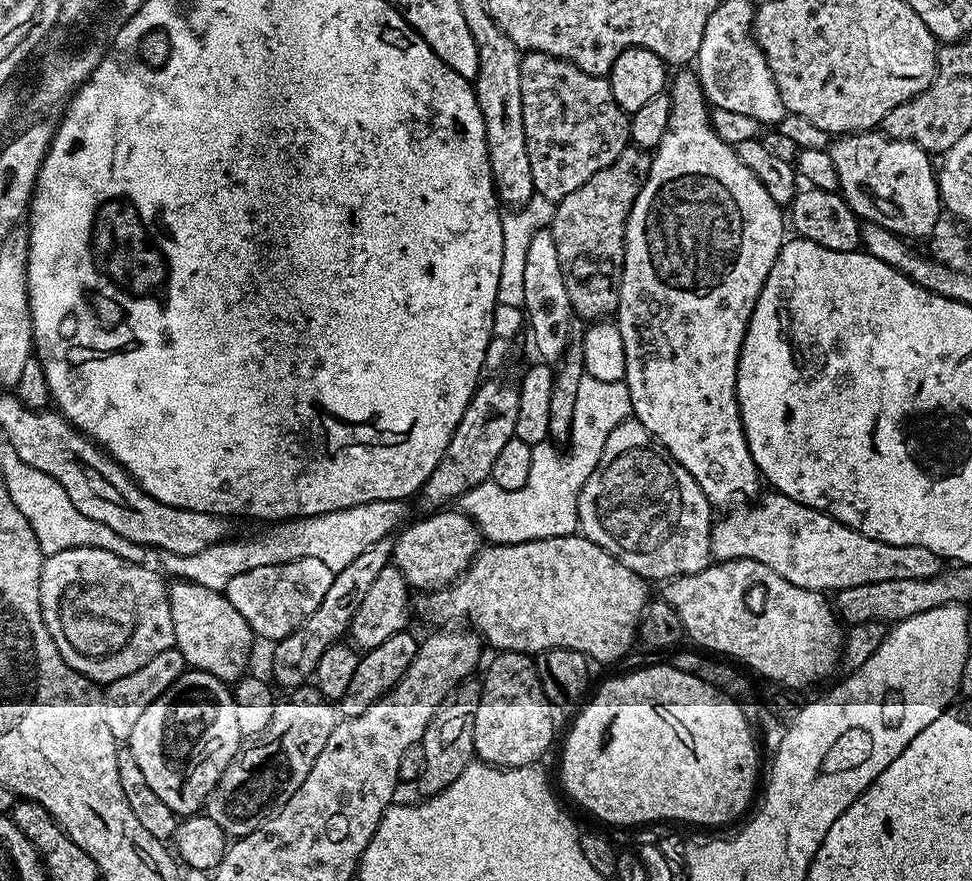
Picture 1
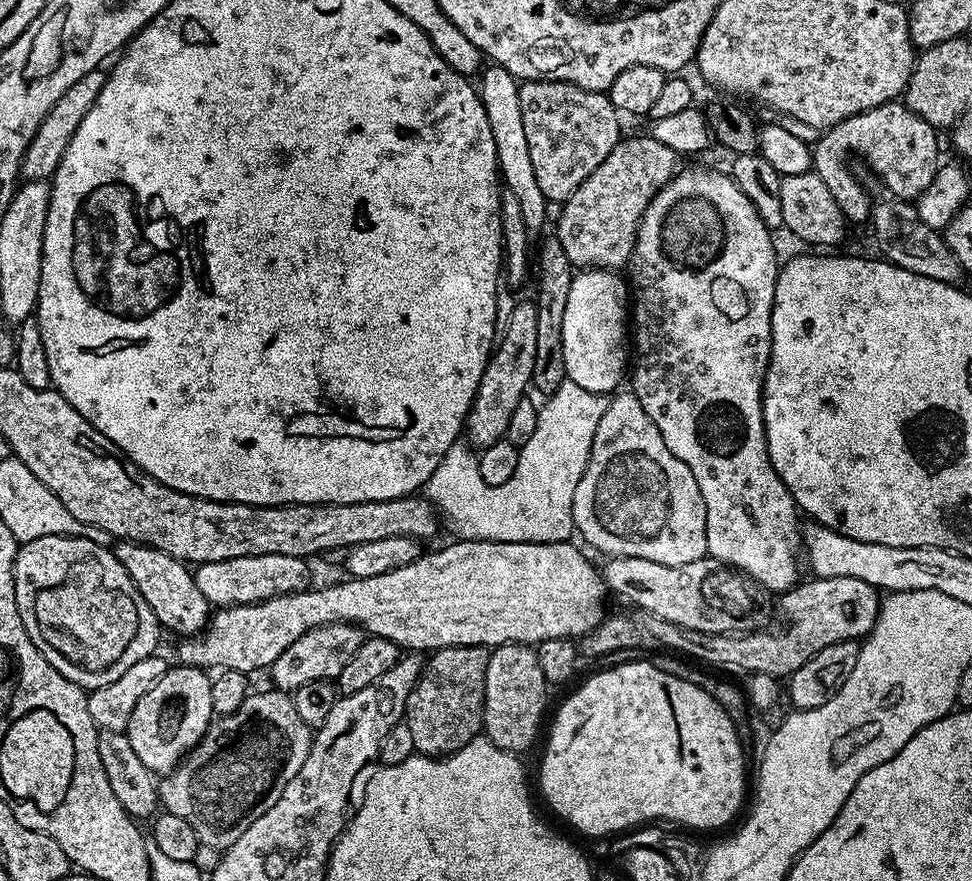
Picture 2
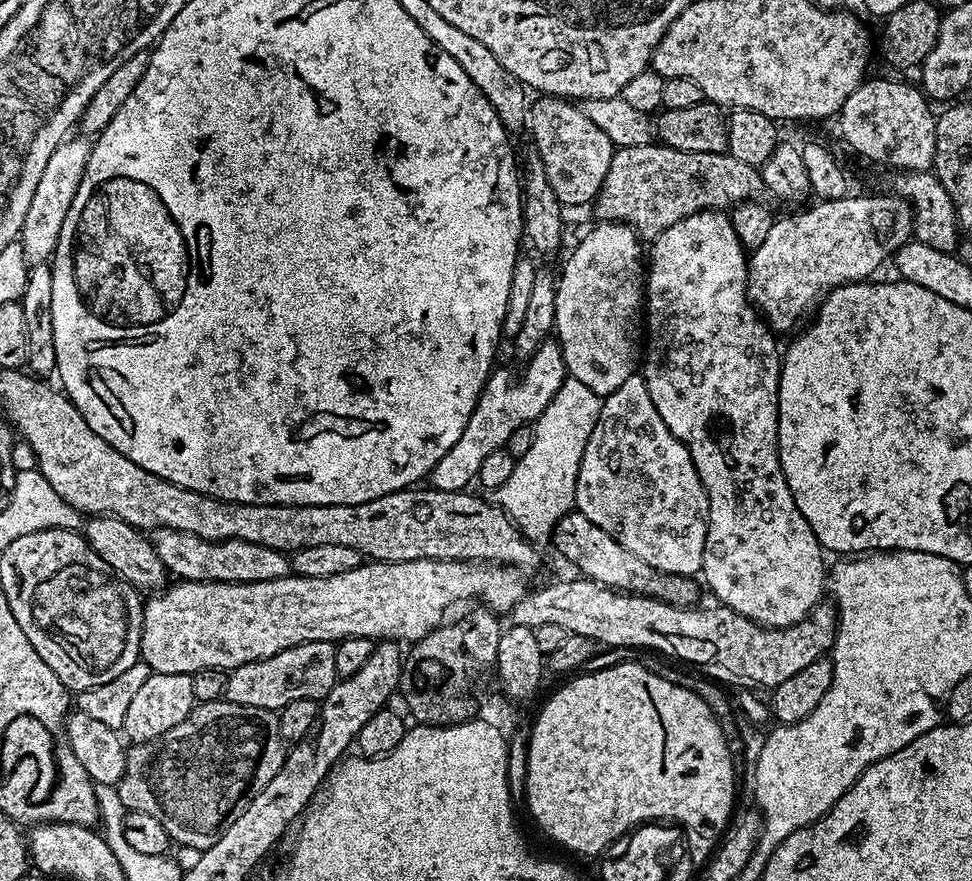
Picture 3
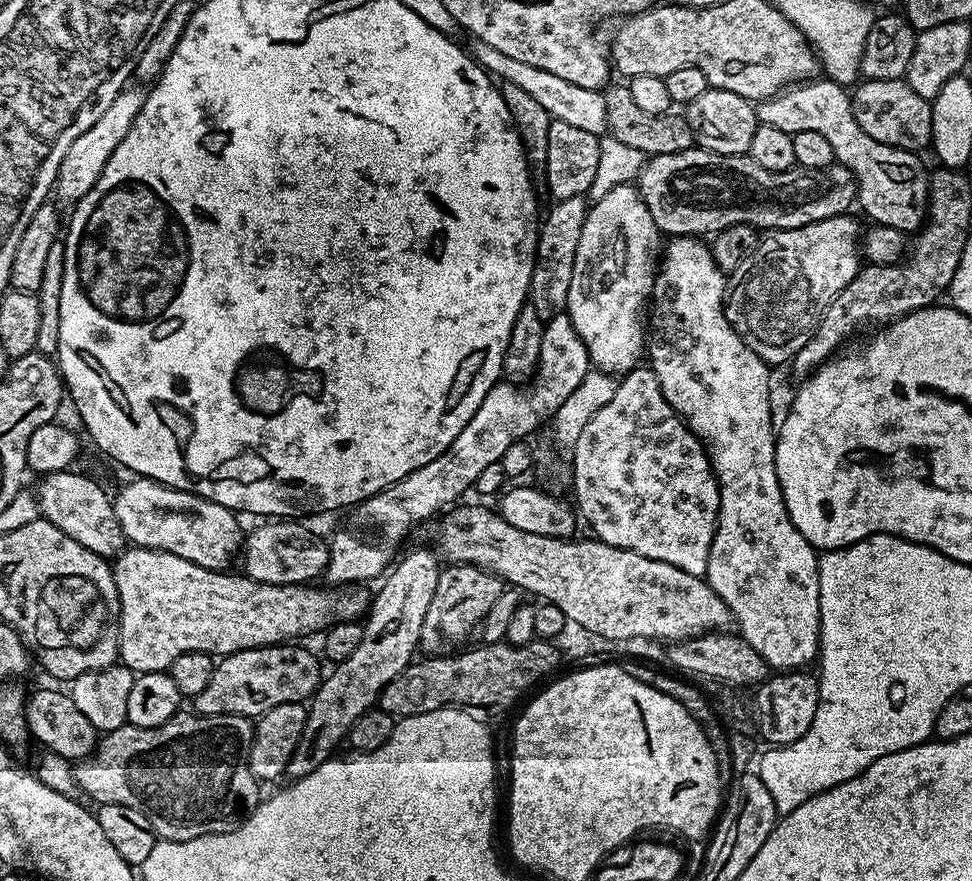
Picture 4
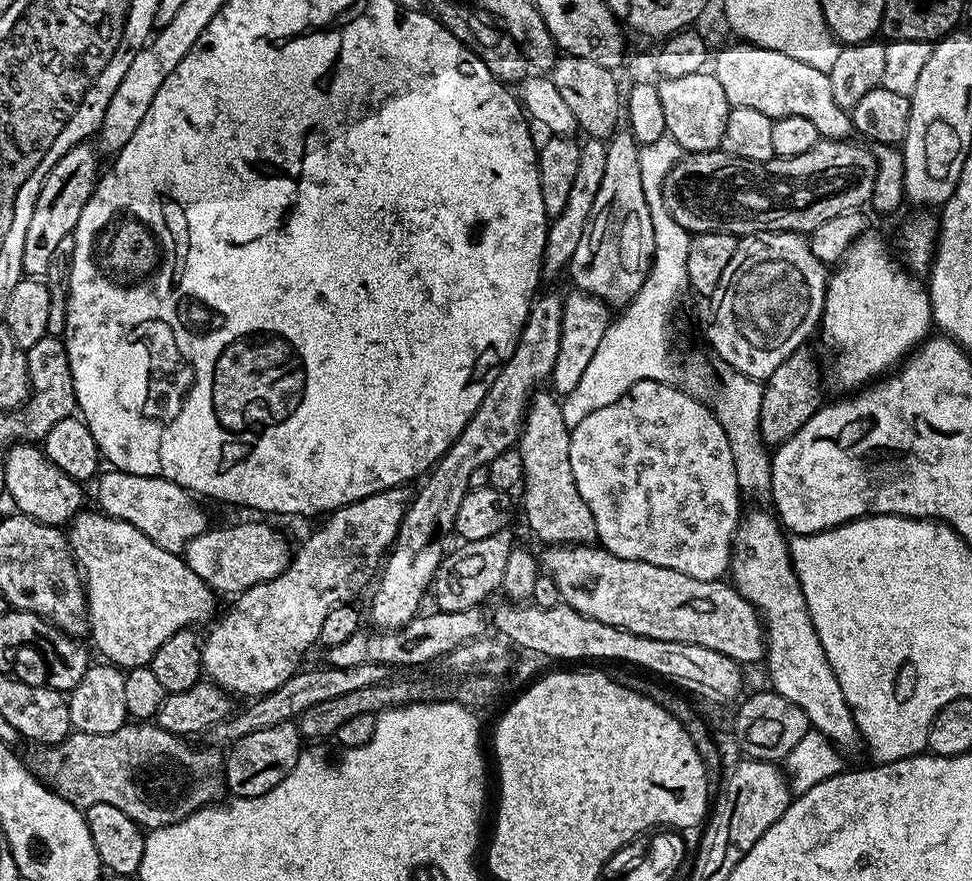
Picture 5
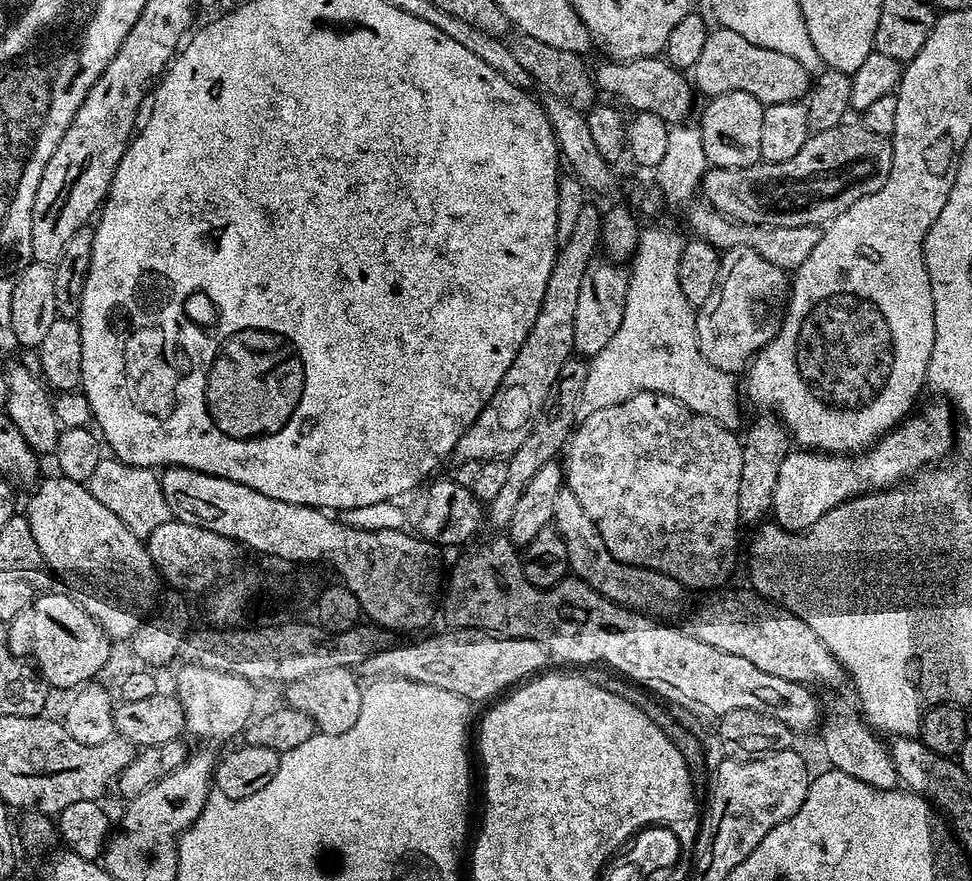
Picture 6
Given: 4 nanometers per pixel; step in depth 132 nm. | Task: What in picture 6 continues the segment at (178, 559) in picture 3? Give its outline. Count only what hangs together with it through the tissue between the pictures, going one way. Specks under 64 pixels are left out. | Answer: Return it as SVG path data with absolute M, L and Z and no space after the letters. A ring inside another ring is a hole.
M101 458L94 474L86 481L86 486L106 510L118 514L122 522L130 530L130 534L146 538L158 526L172 519L170 506L166 506L166 494L162 494L160 477L153 469L139 468L115 458Z

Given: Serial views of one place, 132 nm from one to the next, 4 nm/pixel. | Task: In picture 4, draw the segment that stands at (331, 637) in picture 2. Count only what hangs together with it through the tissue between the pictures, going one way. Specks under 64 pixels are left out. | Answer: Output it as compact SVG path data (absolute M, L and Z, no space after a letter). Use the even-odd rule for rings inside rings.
M299 643L269 644L266 648L251 648L222 656L216 660L214 674L203 688L202 694L194 697L194 711L198 716L247 716L259 718L264 713L286 702L303 704L311 701L320 687L321 661L308 648L299 648Z

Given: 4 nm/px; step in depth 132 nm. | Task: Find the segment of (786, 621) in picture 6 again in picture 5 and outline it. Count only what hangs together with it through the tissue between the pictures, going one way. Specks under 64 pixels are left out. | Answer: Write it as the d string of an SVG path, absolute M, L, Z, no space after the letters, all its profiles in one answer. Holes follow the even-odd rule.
M557 544L547 549L548 553L542 556L542 564L546 569L546 574L550 578L554 578L554 582L558 586L558 594L561 601L570 608L578 608L584 616L595 616L598 622L606 622L607 624L615 624L622 630L627 632L635 632L643 634L646 638L658 638L659 640L683 640L691 642L698 646L706 646L707 648L716 648L718 654L726 654L732 657L737 664L747 666L747 664L756 664L765 659L766 656L766 633L764 631L764 622L760 619L755 606L746 598L742 598L742 594L734 590L731 583L725 582L723 579L718 580L699 580L698 578L690 578L690 574L678 574L678 570L670 570L666 566L650 566L650 562L638 562L637 560L620 560L614 554L605 552L599 546L591 546L585 544Z

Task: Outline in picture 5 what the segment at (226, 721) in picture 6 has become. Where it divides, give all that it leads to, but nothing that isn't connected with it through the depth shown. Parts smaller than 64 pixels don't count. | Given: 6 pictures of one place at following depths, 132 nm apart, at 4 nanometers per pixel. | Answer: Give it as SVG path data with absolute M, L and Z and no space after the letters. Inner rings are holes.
M404 486L387 488L378 494L370 494L358 502L337 508L335 512L331 513L331 515L325 519L328 521L326 521L300 549L298 547L295 549L292 560L286 566L286 570L282 570L282 574L278 574L278 578L270 578L258 586L250 586L250 590L239 593L239 595L235 597L236 605L233 606L232 612L226 613L225 616L221 618L220 624L213 623L211 625L213 628L209 630L208 636L206 632L206 635L203 637L203 675L211 680L213 684L224 689L225 692L235 694L237 697L240 695L248 696L244 698L255 698L257 696L264 696L268 692L278 690L278 686L282 686L282 682L286 682L286 678L290 678L301 667L300 659L303 658L304 651L306 651L312 643L315 645L317 641L319 641L320 635L322 634L322 621L325 620L326 614L330 614L330 610L334 610L338 606L355 601L355 596L358 595L368 583L369 587L369 585L373 583L374 577L381 571L382 565L389 555L392 545L396 543L396 535L402 526L402 518L406 514L406 510L409 506L410 492L407 492L408 490L409 489Z

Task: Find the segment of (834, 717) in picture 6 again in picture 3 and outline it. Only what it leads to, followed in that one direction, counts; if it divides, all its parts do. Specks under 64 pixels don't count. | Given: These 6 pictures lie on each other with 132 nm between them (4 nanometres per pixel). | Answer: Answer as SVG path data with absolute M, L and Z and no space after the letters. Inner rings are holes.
M705 210L705 211L702 211L702 212L696 212L696 213L695 213L695 214L694 214L694 215L693 215L693 216L685 216L685 217L683 217L683 218L681 218L681 219L680 219L680 220L679 220L679 221L678 221L678 223L676 223L676 224L669 224L669 225L668 225L668 227L667 227L667 228L665 228L665 229L663 229L663 231L661 231L661 233L660 233L660 235L659 235L659 236L657 236L657 237L655 237L655 239L653 239L653 240L652 240L652 241L651 241L651 244L652 244L652 252L651 252L651 248L650 248L650 255L649 255L649 256L648 256L648 257L647 257L647 260L646 260L646 344L647 344L647 340L648 340L648 361L646 361L646 362L645 362L645 364L644 364L644 361L643 361L643 364L642 364L642 375L643 375L643 377L644 377L644 381L645 381L645 382L646 382L646 386L647 386L647 387L648 387L648 389L649 389L649 390L650 390L650 398L651 398L651 399L652 399L652 401L653 401L653 402L654 402L654 406L655 406L655 407L656 407L656 409L657 409L657 410L658 410L658 414L662 414L662 422L666 422L666 426L670 426L670 434L674 434L674 438L678 438L678 439L679 439L679 440L680 440L680 441L681 441L681 442L683 442L683 444L685 444L685 446L686 446L686 447L688 447L688 449L689 449L689 450L690 450L690 454L691 454L691 455L692 455L692 461L693 461L693 462L694 462L694 466L695 466L695 467L696 467L696 469L697 469L697 470L698 470L698 474L699 474L699 475L700 475L700 481L701 481L701 482L702 482L702 486L703 486L703 487L704 487L704 489L705 489L705 490L706 490L706 494L707 494L707 495L708 495L708 529L707 529L707 530L706 530L706 546L705 546L705 547L704 547L704 566L703 566L703 569L702 569L702 577L703 577L703 576L704 576L704 580L705 580L705 582L706 582L706 583L708 583L708 588L709 588L709 590L710 590L710 591L712 591L712 592L713 592L713 594L714 594L714 595L716 595L716 596L717 596L717 598L718 598L718 599L720 599L720 600L717 600L717 601L719 601L719 603L720 603L720 604L721 604L721 605L723 605L723 607L725 607L725 608L729 608L729 609L730 609L730 610L734 610L734 611L735 611L735 612L736 612L736 613L737 613L737 614L739 614L739 615L740 615L740 616L745 616L745 617L746 617L746 618L750 618L750 619L751 619L751 620L752 620L752 621L753 621L753 622L755 622L755 623L756 623L756 624L760 624L760 625L762 625L762 626L763 626L763 628L785 628L785 627L786 627L786 626L794 626L794 625L795 625L795 624L797 624L797 623L798 623L798 622L802 622L802 618L806 618L806 617L807 617L807 616L808 616L808 615L809 615L809 614L811 614L811 612L812 612L812 608L813 608L813 607L814 607L814 606L815 606L815 604L818 604L818 603L821 603L821 600L822 600L822 597L823 597L823 596L820 596L820 595L822 595L822 594L823 594L823 592L824 592L824 595L825 595L825 592L826 592L826 564L825 564L825 568L824 568L824 556L825 556L825 557L826 557L826 552L825 552L825 549L823 549L823 548L821 548L821 547L820 547L820 543L819 543L819 542L818 542L818 538L817 538L817 537L816 537L816 535L815 535L815 534L814 534L814 530L810 530L810 522L806 522L806 518L802 518L802 510L798 510L798 506L797 506L797 505L796 505L796 503L795 503L795 502L794 502L794 494L790 494L790 486L789 486L789 485L788 485L788 483L787 483L787 482L786 482L786 478L785 478L785 477L784 477L784 471L783 471L783 470L782 470L782 466L781 466L781 465L780 465L780 447L779 447L779 446L778 446L778 402L779 402L779 401L780 401L780 370L781 370L781 367L782 367L782 352L781 352L781 349L779 349L779 350L778 350L778 349L776 349L776 340L777 340L777 337L776 337L776 336L775 336L775 335L773 335L773 333L772 333L772 332L771 332L771 331L770 331L770 329L769 329L769 327L768 327L768 325L767 325L767 323L765 323L765 321L764 321L764 320L763 320L763 319L760 319L760 318L758 318L758 312L757 312L757 309L756 309L756 308L755 308L755 307L753 307L753 305L752 305L752 304L751 304L751 303L750 303L750 297L749 297L749 295L748 295L748 261L749 261L749 257L748 257L748 256L747 256L747 255L746 255L746 249L745 249L745 247L744 247L744 245L743 245L743 244L741 244L741 243L740 243L740 235L739 235L739 234L738 234L738 233L736 233L736 227L735 227L735 226L734 226L734 225L732 225L732 222L731 222L731 219L730 219L730 216L729 216L729 213L728 213L728 212L727 212L727 211L724 211L724 210Z

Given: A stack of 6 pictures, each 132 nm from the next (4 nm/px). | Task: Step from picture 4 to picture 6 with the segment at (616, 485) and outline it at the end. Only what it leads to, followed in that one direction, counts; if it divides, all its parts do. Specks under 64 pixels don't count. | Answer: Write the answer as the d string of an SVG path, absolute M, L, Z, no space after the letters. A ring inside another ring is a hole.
M635 392L627 402L618 402L614 406L606 406L602 410L597 410L596 413L583 417L577 423L571 440L566 445L566 457L568 456L568 464L566 463L566 488L567 491L574 494L574 498L578 498L578 502L582 502L582 510L586 510L586 514L590 514L590 522L594 522L594 526L598 526L598 534L602 534L602 542L606 542L606 546L610 550L610 554L614 554L616 560L621 560L627 564L637 564L643 568L653 568L659 572L666 573L667 576L672 576L674 579L680 581L681 584L692 588L712 588L708 590L716 590L728 580L728 575L732 572L732 567L736 564L736 543L740 540L740 531L742 531L742 525L738 516L738 482L742 478L742 454L744 449L742 447L742 440L733 429L724 428L718 422L714 422L710 418L706 418L702 414L698 414L694 410L690 410L686 406L682 406L682 402L678 402L674 398L670 398L666 394L661 392ZM724 516L728 521L724 524ZM724 528L724 536L716 536L716 532L722 531ZM720 584L720 585L719 585ZM692 587L692 588L691 588Z

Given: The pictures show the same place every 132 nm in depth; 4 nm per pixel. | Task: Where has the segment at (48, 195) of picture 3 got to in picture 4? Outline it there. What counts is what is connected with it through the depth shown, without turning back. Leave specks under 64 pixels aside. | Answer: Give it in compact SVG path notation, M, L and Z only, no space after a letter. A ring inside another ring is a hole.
M125 87L124 91L119 92L114 98L114 102L110 102L110 106L106 106L102 118L98 118L98 122L94 122L94 126L90 126L90 130L86 130L86 134L78 134L78 138L74 138L74 142L70 142L70 150L66 150L66 158L62 158L54 185L54 196L57 196L62 203L74 206L86 194L90 194L90 190L94 186L94 182L98 182L106 162L110 162L110 154L114 154L114 150L118 150L118 142L122 142L122 138L126 138L138 110L142 110L145 95L143 87Z

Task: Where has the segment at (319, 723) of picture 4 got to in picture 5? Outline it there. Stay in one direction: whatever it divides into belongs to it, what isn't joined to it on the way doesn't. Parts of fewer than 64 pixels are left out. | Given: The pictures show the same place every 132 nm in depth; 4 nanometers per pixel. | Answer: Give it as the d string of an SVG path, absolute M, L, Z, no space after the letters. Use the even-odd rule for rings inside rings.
M552 292L545 296L544 293L537 295L532 301L532 309L514 354L504 363L490 390L486 390L486 398L482 398L462 434L427 473L420 493L411 497L396 535L396 543L392 545L390 555L385 559L374 584L376 593L372 596L372 620L377 629L401 628L415 616L421 615L420 603L424 600L424 591L433 587L436 571L446 555L444 539L455 533L458 506L462 506L462 498L470 490L470 474L473 470L487 468L494 458L498 458L498 454L517 447L520 433L524 431L528 402L538 388L536 380L547 381L554 370L554 362L558 362L563 321L563 299Z

